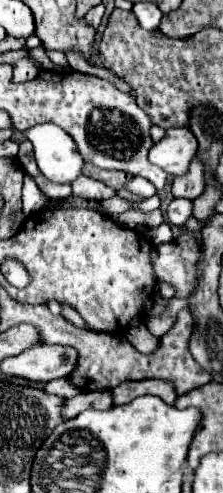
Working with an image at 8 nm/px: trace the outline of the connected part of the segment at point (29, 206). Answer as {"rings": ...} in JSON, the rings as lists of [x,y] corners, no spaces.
{"rings":[[[28,173],[24,175],[24,195],[22,195],[22,201],[24,201],[24,209],[22,209],[24,215],[30,215],[30,213],[42,209],[44,203],[48,201],[48,199],[38,191],[38,187],[36,187],[34,181],[28,177]]]}

